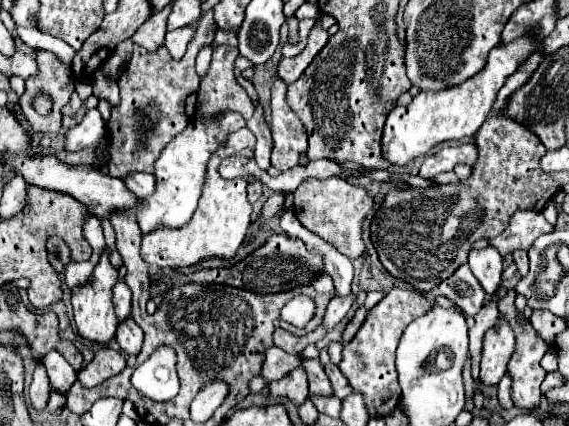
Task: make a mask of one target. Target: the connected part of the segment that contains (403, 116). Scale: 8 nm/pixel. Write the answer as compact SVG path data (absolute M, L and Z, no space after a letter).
M530 31L530 35L526 37L510 41L508 45L500 43L498 47L494 47L494 51L490 51L486 67L482 67L482 71L478 71L478 75L470 77L466 83L460 83L458 87L448 87L446 91L422 91L412 99L410 105L394 107L384 127L384 157L392 165L402 167L416 157L428 155L428 151L442 141L460 141L464 137L472 137L490 115L500 87L536 49L538 45L534 43L534 31Z

